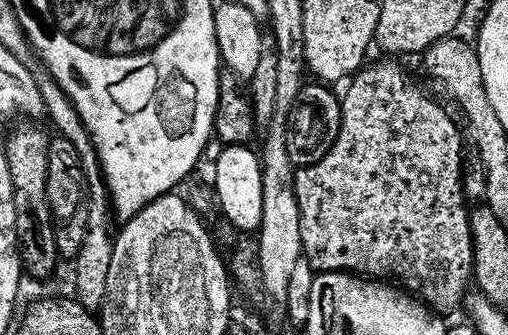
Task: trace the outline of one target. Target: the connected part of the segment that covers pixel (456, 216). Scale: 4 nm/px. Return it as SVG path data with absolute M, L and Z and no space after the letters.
M399 63L376 64L365 67L347 85L348 93L342 96L340 113L340 137L336 144L318 162L309 168L301 168L296 174L296 193L298 194L298 210L302 214L302 242L304 256L312 266L313 273L342 272L355 274L360 278L371 278L376 282L391 282L403 291L419 298L437 314L461 311L466 297L474 284L474 250L472 249L472 218L470 207L464 201L464 140L460 137L460 128L448 117L448 112L440 104L435 104L414 81L399 68Z

